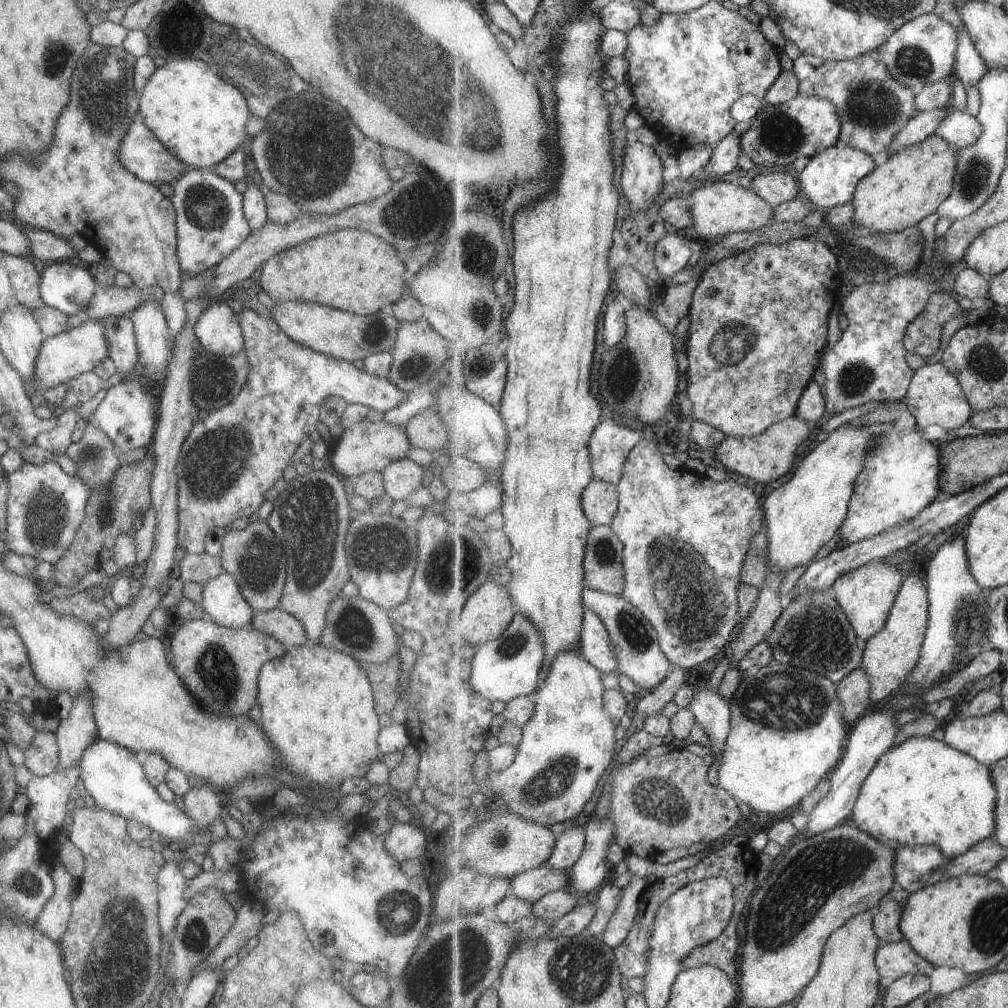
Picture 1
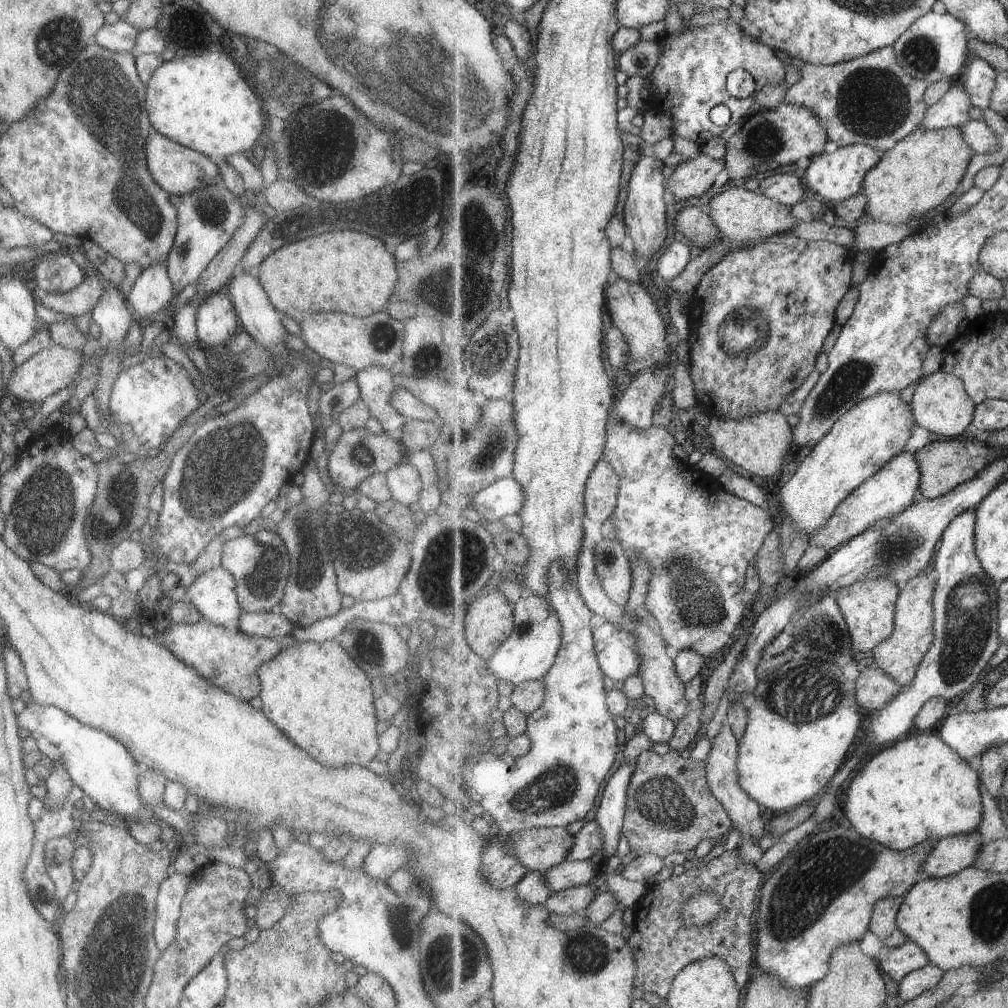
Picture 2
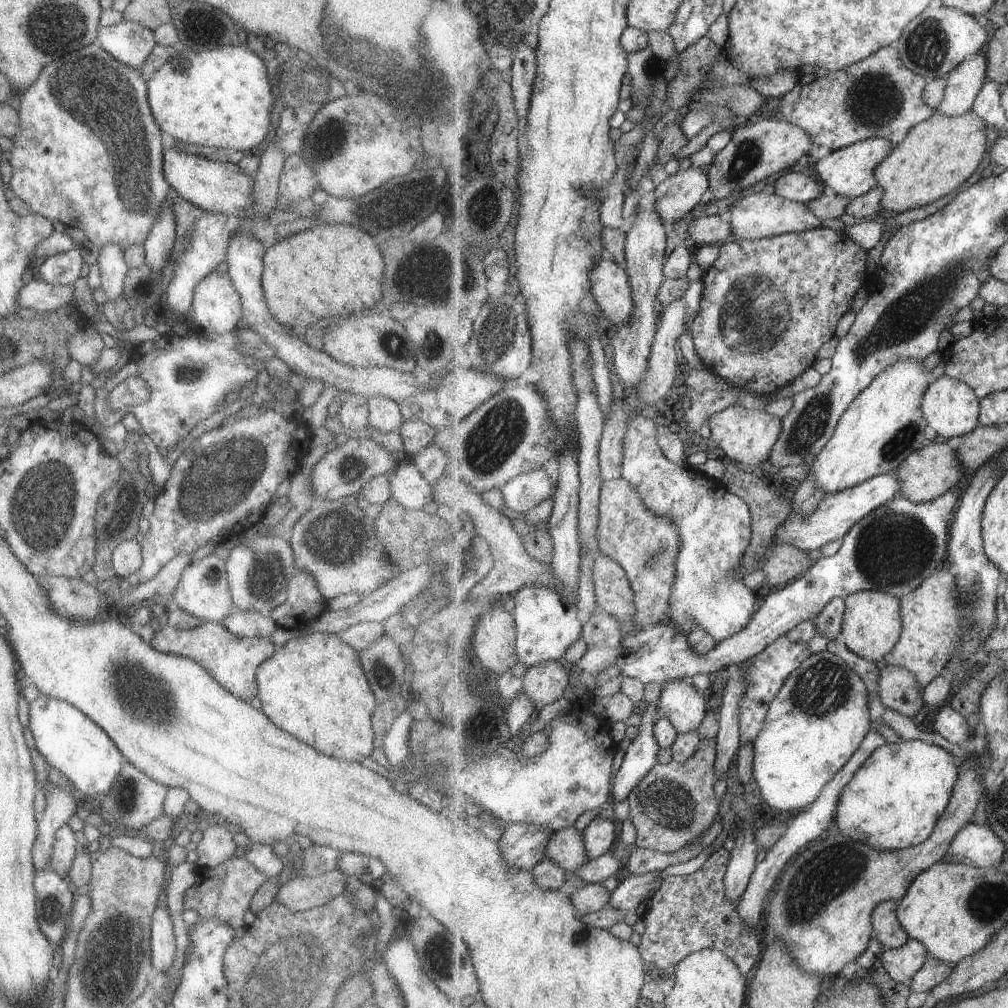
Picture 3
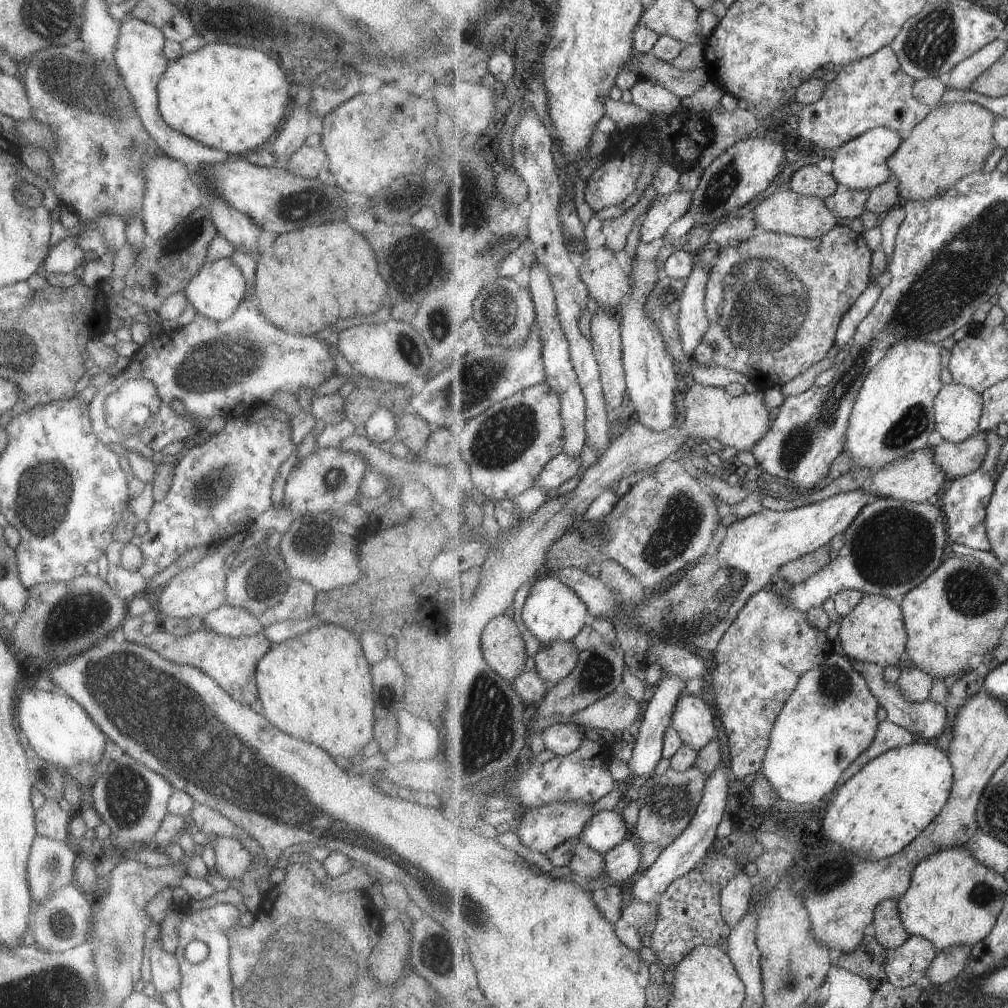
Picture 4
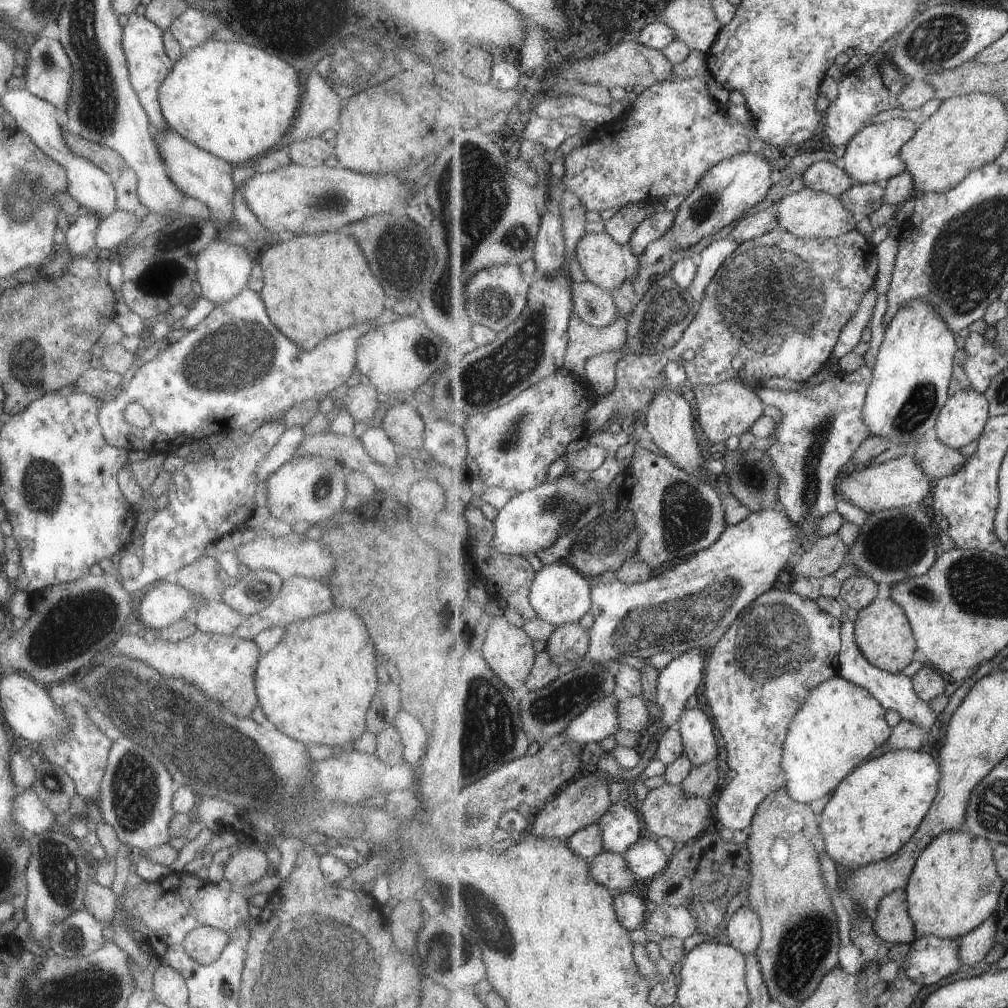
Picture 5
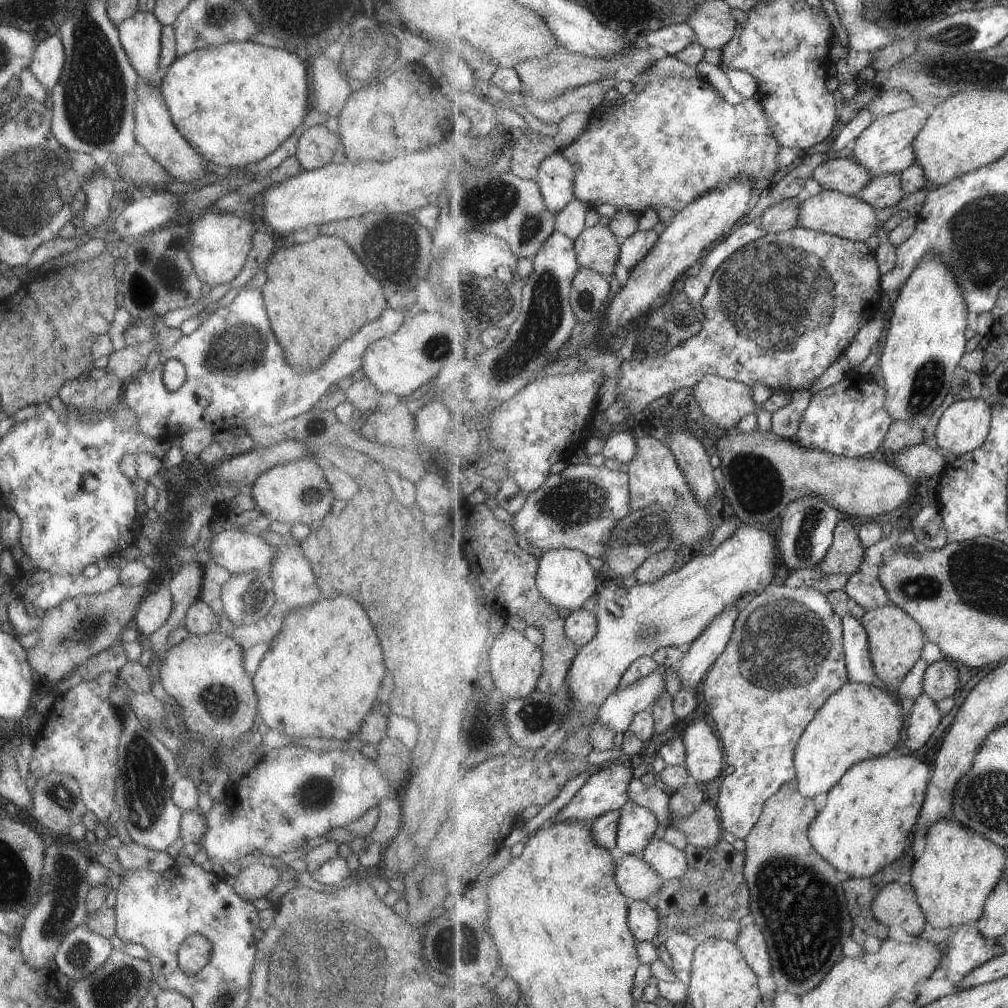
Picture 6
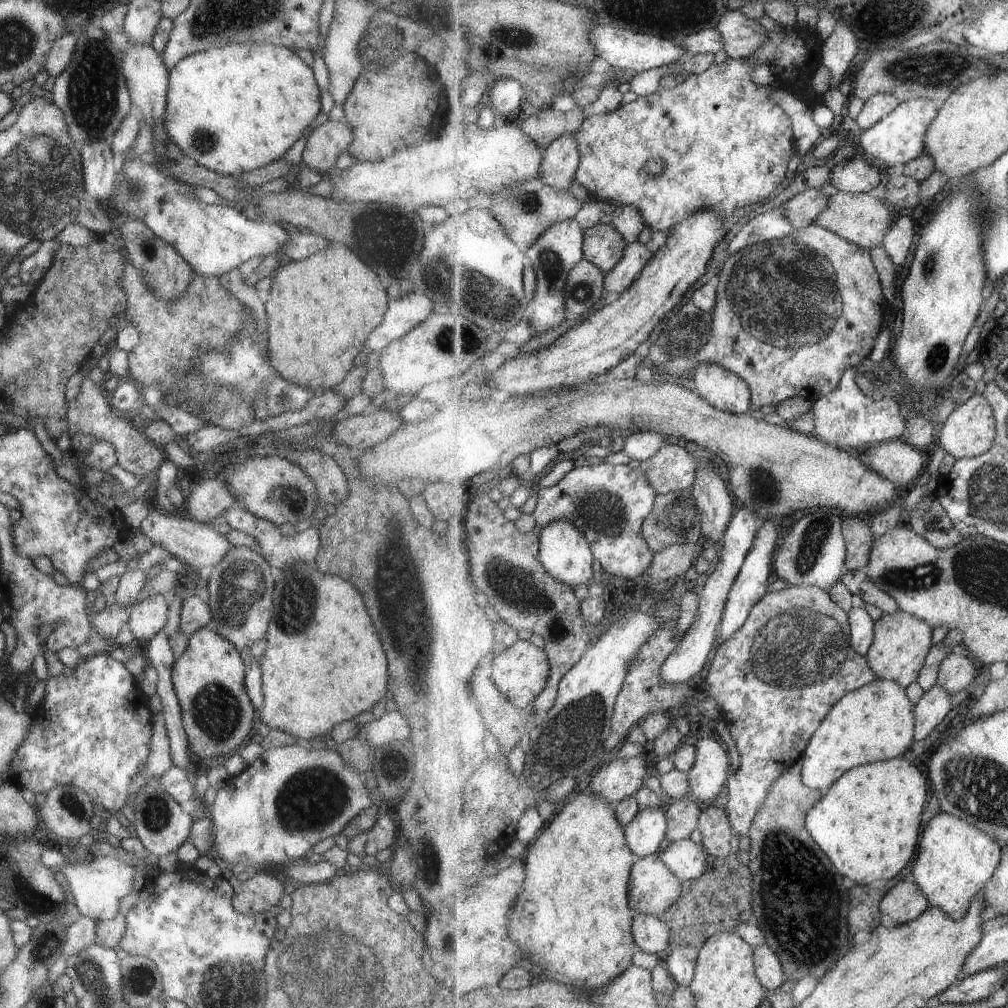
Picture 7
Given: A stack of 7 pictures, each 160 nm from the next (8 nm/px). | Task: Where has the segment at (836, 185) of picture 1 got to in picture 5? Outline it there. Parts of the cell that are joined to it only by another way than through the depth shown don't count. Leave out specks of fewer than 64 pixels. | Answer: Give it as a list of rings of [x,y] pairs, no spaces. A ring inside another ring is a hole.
[[[893,116],[889,121],[867,125],[859,134],[846,144],[844,168],[855,180],[861,184],[886,184],[892,178],[906,171],[906,162],[901,156],[901,149],[909,142],[919,129],[917,124],[909,118]]]

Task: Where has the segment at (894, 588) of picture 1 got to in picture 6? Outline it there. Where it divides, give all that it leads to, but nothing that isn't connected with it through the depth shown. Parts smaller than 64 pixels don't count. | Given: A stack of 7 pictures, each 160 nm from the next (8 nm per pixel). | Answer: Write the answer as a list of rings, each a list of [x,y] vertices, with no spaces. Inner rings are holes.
[[[895,604],[866,611],[861,622],[869,633],[870,655],[876,675],[887,689],[897,691],[923,656],[921,650],[928,641],[924,628],[906,610]]]

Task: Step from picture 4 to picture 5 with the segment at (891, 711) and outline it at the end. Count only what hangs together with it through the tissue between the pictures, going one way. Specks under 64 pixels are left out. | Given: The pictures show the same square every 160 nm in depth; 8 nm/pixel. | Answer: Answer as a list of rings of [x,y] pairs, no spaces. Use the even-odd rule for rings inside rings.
[[[848,617],[842,619],[842,651],[840,652],[840,675],[849,679],[856,685],[865,687],[887,709],[896,710],[902,719],[909,719],[922,726],[928,733],[931,727],[937,724],[937,713],[931,708],[930,703],[919,698],[914,687],[912,677],[902,673],[892,673],[881,670],[861,652],[856,639],[856,621]]]

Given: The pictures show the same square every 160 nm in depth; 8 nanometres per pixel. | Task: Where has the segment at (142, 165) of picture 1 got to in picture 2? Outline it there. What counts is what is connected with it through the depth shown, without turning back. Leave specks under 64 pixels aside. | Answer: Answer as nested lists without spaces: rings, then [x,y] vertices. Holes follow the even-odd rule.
[[[151,130],[145,139],[144,159],[153,182],[156,182],[157,186],[169,195],[189,194],[199,187],[212,185],[220,178],[216,164],[213,164],[207,157],[162,137],[155,130]]]

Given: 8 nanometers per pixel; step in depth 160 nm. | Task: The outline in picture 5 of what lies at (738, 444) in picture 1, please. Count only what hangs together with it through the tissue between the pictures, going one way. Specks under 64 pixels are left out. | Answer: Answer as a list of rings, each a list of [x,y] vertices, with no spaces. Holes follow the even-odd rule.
[[[733,379],[712,385],[694,387],[694,402],[698,410],[698,424],[709,443],[727,440],[731,436],[741,436],[751,430],[751,426],[763,416],[766,404],[755,390],[751,390],[743,379]]]

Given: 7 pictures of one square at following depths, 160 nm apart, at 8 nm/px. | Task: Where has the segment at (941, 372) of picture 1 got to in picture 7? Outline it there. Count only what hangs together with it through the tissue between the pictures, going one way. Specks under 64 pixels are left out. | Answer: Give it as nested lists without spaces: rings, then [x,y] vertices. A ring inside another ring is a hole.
[[[976,394],[965,404],[958,406],[939,427],[937,443],[955,460],[971,459],[991,450],[997,436],[993,408],[984,395]]]

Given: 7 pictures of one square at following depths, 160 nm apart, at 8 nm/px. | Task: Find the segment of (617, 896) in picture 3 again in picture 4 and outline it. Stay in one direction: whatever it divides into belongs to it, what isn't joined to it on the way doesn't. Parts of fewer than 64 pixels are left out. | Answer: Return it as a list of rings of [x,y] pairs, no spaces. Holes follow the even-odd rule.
[[[722,762],[713,773],[713,776],[707,779],[704,797],[691,824],[672,845],[664,849],[663,854],[633,884],[632,894],[634,899],[655,904],[672,882],[697,868],[709,852],[713,851],[716,846],[715,842],[717,842],[717,828],[719,828],[719,824],[725,816],[727,804],[729,804],[729,800],[727,800],[730,792],[729,784],[731,785],[729,776],[727,776]]]

